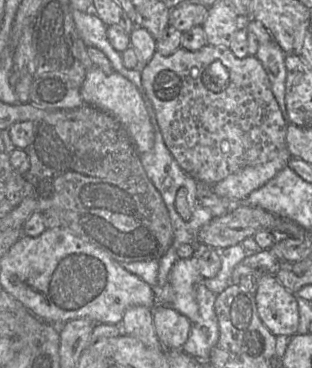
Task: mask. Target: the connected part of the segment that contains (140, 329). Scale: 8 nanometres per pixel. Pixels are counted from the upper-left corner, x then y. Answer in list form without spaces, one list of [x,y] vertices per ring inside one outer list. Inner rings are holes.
[[[145,306],[129,307],[119,324],[127,335],[137,338],[149,349],[168,351],[156,335],[153,323],[153,308]]]

